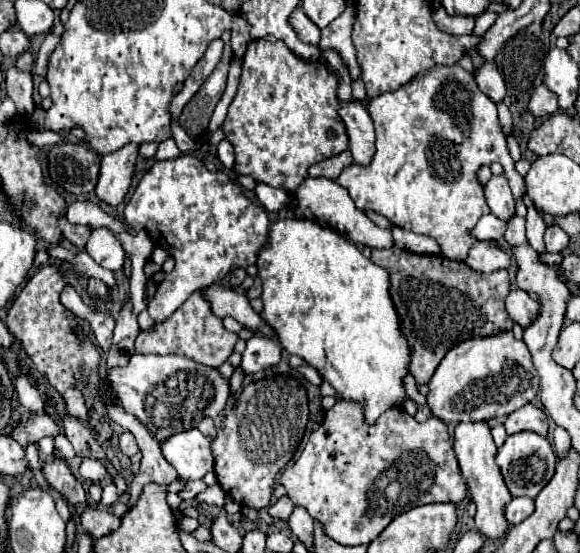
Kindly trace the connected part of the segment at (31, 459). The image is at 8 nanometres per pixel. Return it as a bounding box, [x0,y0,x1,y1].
[26,443,52,491]

